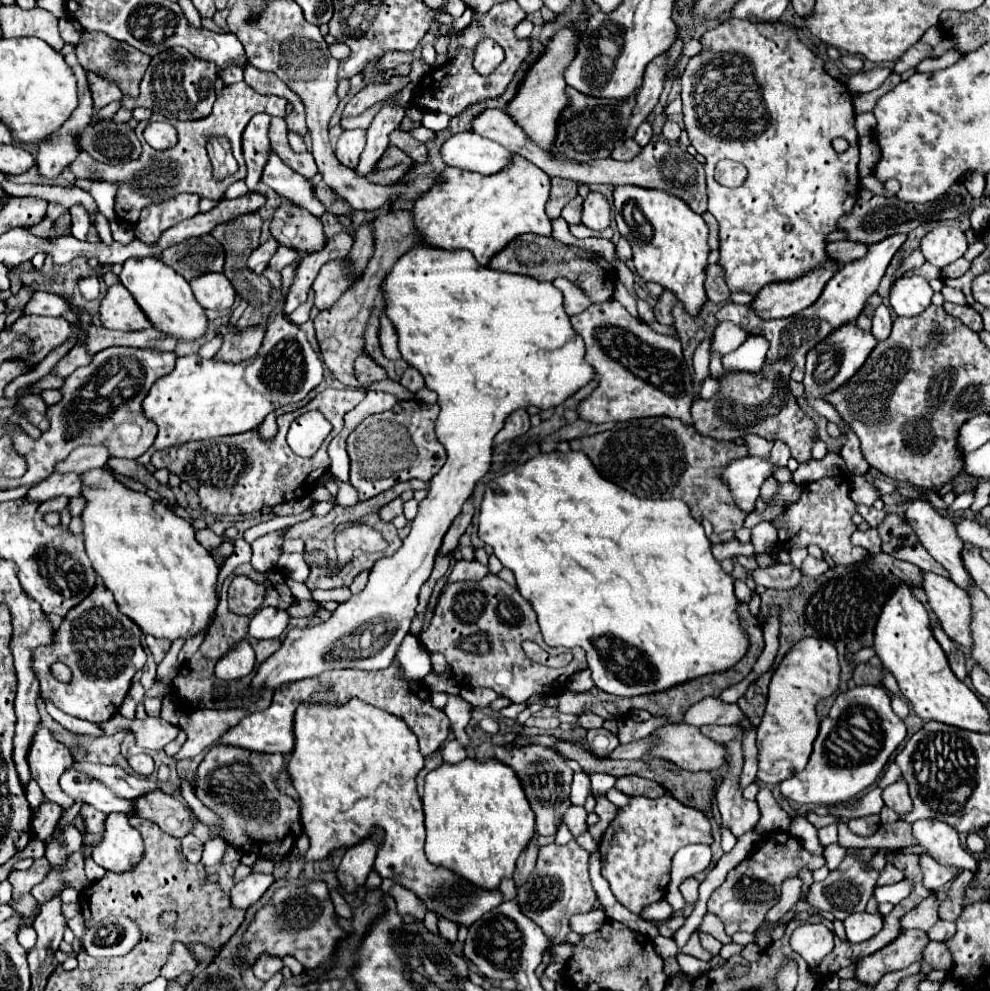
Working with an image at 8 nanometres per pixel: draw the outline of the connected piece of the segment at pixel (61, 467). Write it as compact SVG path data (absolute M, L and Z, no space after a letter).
M92 445L92 447L78 447L74 449L66 461L60 461L56 465L58 473L68 473L68 471L88 471L96 467L104 467L112 455L108 455L106 447Z

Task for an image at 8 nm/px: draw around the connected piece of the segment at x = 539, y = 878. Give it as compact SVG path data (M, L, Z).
M576 841L566 845L544 845L540 849L536 869L530 873L528 881L516 889L516 897L524 915L540 925L548 939L554 943L564 941L570 933L568 919L574 913L588 913L596 903L596 893L588 877L588 851L584 851Z

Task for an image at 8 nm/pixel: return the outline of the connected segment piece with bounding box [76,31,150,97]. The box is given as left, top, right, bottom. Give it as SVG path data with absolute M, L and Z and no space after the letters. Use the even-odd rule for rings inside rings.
M84 31L82 35L82 43L76 47L76 57L80 61L80 65L86 69L86 71L94 71L98 73L100 77L106 77L110 81L114 81L120 91L124 95L130 95L130 97L138 97L138 85L140 85L140 79L150 63L150 57L136 51L134 47L130 47L128 43L120 43L116 39L110 39L108 35L104 33L88 33Z

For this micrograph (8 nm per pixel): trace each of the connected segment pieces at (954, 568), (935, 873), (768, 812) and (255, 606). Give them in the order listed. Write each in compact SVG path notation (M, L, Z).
M908 501L908 503L904 505L904 517L906 517L906 521L910 523L910 527L916 531L916 535L918 535L920 543L926 547L926 551L928 551L938 563L942 563L942 565L946 567L946 571L950 573L950 579L952 579L960 589L968 591L968 587L972 587L974 581L972 581L972 577L968 577L968 571L966 571L964 563L962 563L962 547L964 547L964 541L958 537L952 519L946 517L946 515L942 515L942 513L938 513L928 501Z
M922 855L920 865L922 865L922 873L924 873L924 887L928 887L930 891L944 887L946 883L950 883L958 875L956 867L936 863L930 855Z
M764 787L758 793L758 805L760 805L760 821L756 825L756 831L772 833L772 831L788 831L790 829L790 815L776 803L772 793Z
M238 575L236 579L232 579L228 589L230 611L234 611L236 615L252 615L262 607L264 593L264 585L252 581L246 575Z

